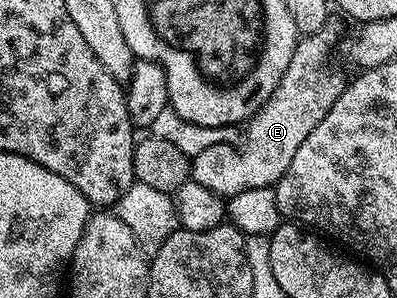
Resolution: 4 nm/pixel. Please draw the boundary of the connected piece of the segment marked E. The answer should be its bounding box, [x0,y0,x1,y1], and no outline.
[191,25,346,197]

